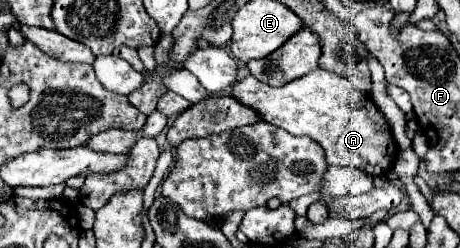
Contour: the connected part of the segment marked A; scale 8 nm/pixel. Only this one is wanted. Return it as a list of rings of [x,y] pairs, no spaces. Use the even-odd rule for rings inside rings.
[[[315,68],[281,88],[273,88],[247,76],[235,82],[229,94],[243,106],[253,106],[261,120],[281,124],[289,134],[313,138],[325,150],[327,164],[349,166],[375,176],[385,176],[395,166],[399,146],[391,134],[389,122],[373,104],[371,96],[353,90],[347,78],[341,78],[339,74]]]

